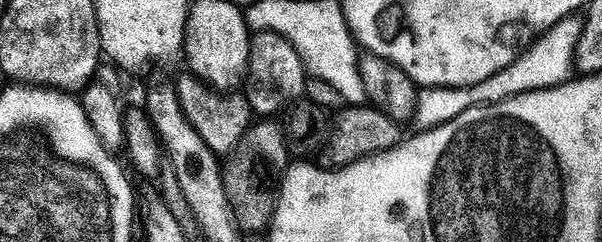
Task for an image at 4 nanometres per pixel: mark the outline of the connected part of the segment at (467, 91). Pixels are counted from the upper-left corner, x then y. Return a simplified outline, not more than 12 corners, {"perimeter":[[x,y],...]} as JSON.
{"perimeter":[[582,19],[540,35],[506,70],[468,88],[430,87],[416,125],[570,81]]}

